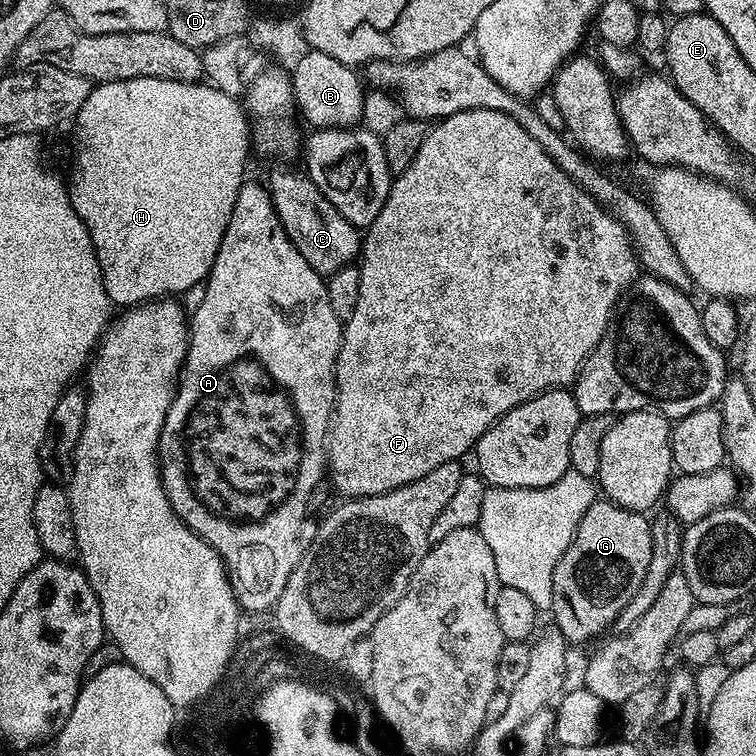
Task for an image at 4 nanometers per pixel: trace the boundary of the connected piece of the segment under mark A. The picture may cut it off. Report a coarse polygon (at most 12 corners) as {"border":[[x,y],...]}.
{"border":[[246,182],[160,431],[269,611],[308,549],[342,322]]}

